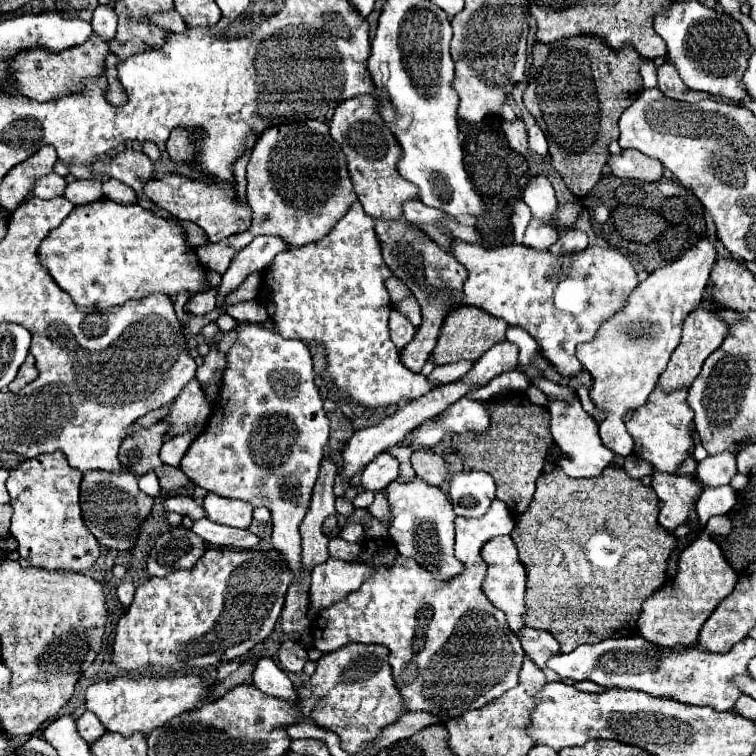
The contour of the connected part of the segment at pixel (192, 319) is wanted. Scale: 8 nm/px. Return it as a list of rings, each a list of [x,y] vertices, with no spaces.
[[[176,298],[176,300],[174,300],[174,310],[176,310],[176,316],[178,316],[178,320],[182,322],[182,328],[186,330],[186,334],[198,334],[198,332],[200,332],[200,328],[202,328],[204,324],[208,324],[208,322],[216,320],[216,318],[222,314],[222,312],[220,312],[220,308],[216,308],[216,310],[214,310],[214,312],[210,312],[210,314],[194,316],[194,314],[186,312],[184,308],[180,308],[180,298]]]

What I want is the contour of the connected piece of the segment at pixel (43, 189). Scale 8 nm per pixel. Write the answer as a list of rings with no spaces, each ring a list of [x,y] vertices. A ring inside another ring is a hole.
[[[52,172],[52,174],[36,180],[36,186],[32,188],[32,196],[36,196],[36,198],[56,198],[56,196],[64,194],[64,188],[66,188],[66,180]]]

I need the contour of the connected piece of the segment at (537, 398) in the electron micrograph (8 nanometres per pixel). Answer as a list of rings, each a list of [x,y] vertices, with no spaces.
[[[529,386],[526,394],[530,402],[543,407],[547,406],[547,396],[536,386]]]

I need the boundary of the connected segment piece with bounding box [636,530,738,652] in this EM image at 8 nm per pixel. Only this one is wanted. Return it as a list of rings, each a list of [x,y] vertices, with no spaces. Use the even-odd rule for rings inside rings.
[[[702,530],[696,540],[686,546],[678,558],[678,572],[672,580],[664,582],[660,590],[642,602],[642,612],[638,618],[638,634],[670,652],[678,652],[680,646],[696,644],[698,630],[706,618],[716,610],[716,606],[734,590],[738,574],[726,562],[720,546],[712,542],[710,534]]]

